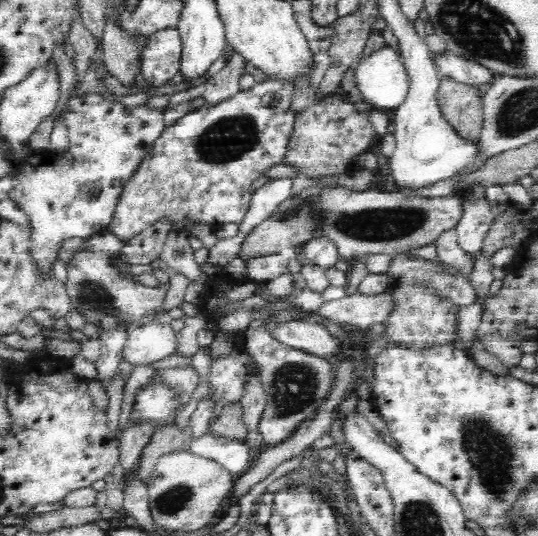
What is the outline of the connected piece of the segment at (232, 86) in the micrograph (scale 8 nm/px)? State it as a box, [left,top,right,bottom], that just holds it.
[163,52,246,111]

